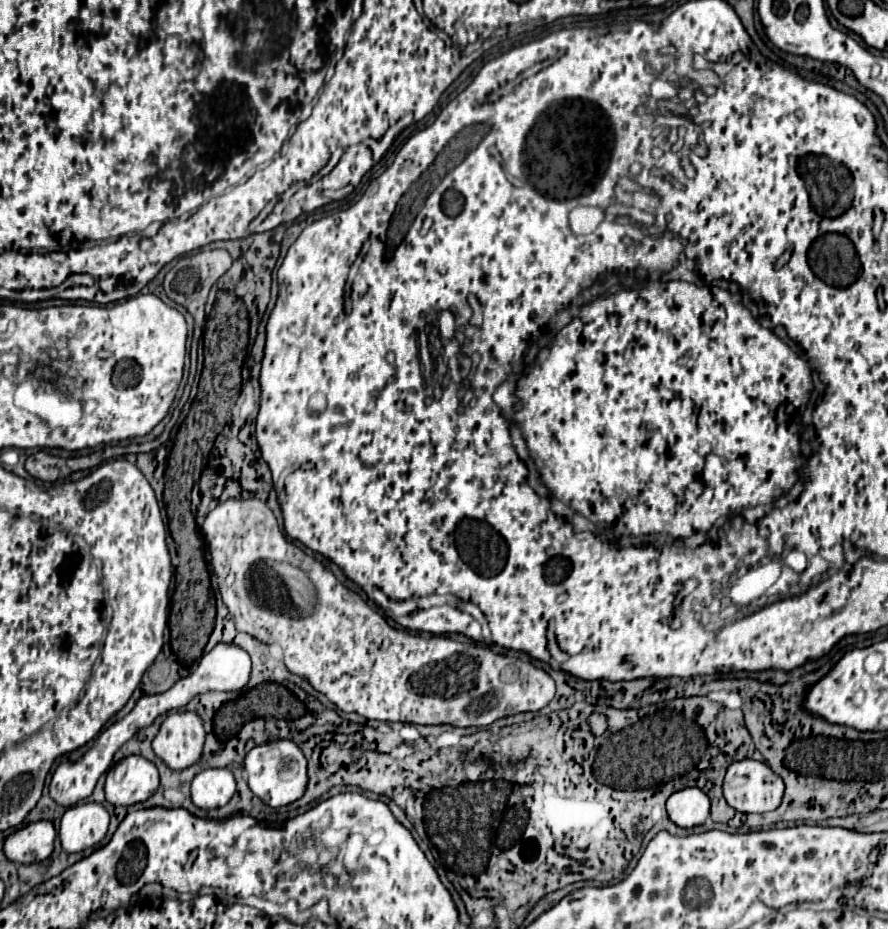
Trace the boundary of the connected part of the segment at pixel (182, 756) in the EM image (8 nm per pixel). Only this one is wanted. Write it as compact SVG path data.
M174 711L164 719L152 747L156 757L160 757L170 769L184 771L200 761L204 737L206 731L196 713Z

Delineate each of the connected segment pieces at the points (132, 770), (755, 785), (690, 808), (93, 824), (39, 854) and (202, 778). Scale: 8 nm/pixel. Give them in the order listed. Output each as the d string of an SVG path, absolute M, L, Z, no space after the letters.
M130 755L108 771L106 799L112 805L128 807L152 797L158 785L160 777L154 763L140 755Z
M736 761L726 771L724 797L738 813L774 811L782 803L784 781L766 763Z
M682 789L666 801L666 811L672 823L684 829L704 825L710 817L710 799L700 789Z
M78 803L66 809L60 823L60 841L66 853L80 853L98 845L108 831L110 815L100 803Z
M36 821L12 833L4 843L4 853L10 861L20 865L40 863L52 855L54 839L54 825L50 821Z
M206 769L192 781L192 803L198 809L224 807L236 791L230 769Z

